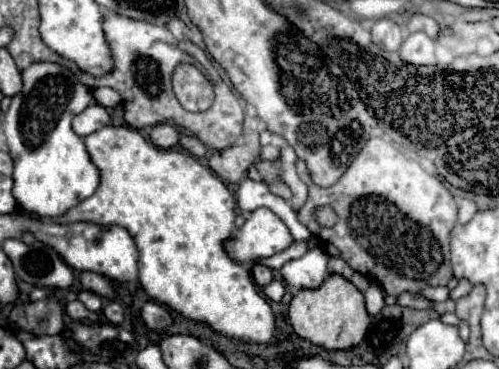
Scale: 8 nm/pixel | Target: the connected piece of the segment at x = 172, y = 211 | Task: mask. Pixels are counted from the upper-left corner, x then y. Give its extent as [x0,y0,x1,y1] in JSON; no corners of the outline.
[53,125,281,345]

